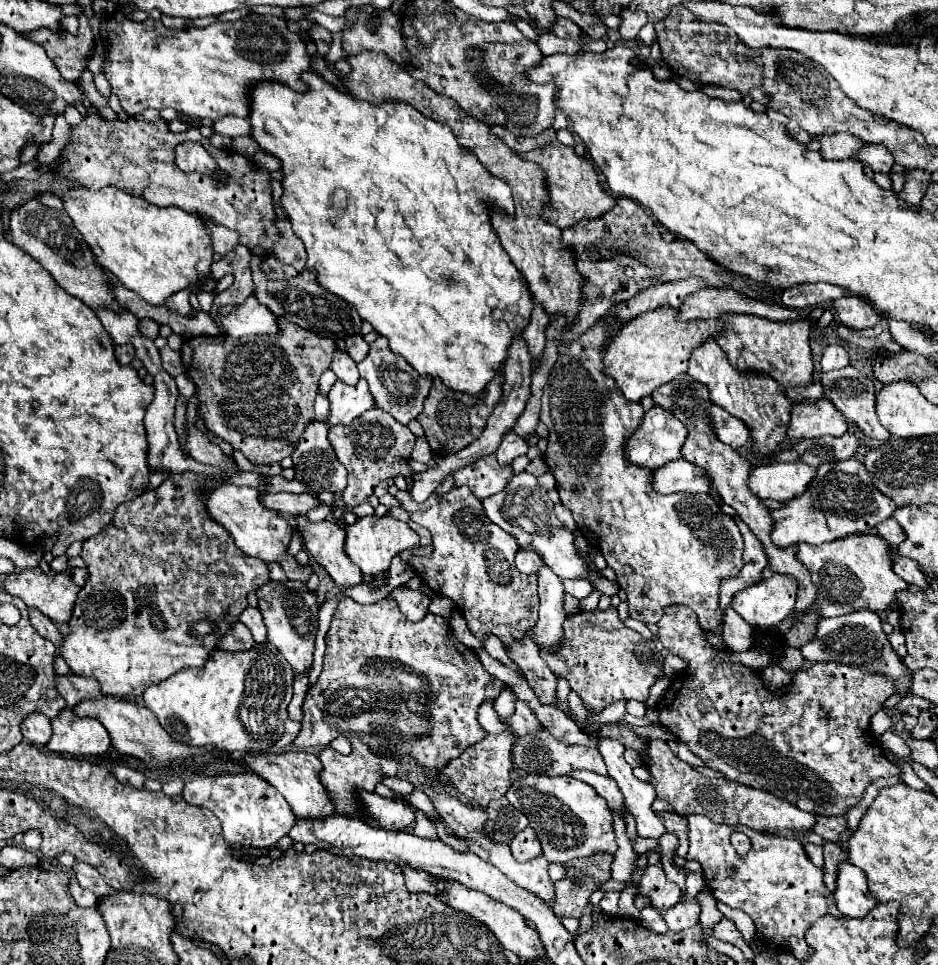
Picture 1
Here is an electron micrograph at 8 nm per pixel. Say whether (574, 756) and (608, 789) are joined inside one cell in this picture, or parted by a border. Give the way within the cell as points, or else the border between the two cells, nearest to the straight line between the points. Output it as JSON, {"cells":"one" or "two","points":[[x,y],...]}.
{"cells":"two","points":[[569,776],[569,773],[572,773],[576,770],[587,770],[593,772],[594,774],[608,776]]}

